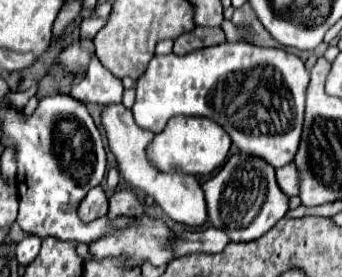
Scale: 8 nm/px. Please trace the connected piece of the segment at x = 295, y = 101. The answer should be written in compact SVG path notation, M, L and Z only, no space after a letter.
M225 41L221 45L195 49L187 55L155 55L145 75L137 81L133 115L139 127L153 133L159 133L175 115L213 119L227 131L237 149L261 157L273 167L283 167L285 163L293 161L295 149L299 145L307 83L309 73L305 71L303 61L297 55L277 47L257 47L247 41Z

